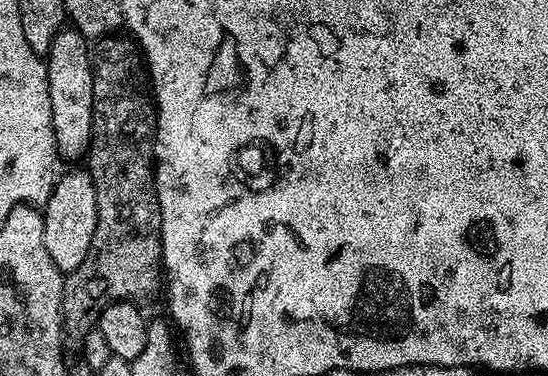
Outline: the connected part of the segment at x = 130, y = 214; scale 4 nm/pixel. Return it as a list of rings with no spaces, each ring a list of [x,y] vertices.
[[[111,34],[102,37],[92,48],[92,67],[94,77],[92,78],[92,130],[90,131],[90,147],[88,149],[88,171],[94,180],[96,194],[96,210],[98,211],[98,225],[96,226],[95,236],[92,238],[91,248],[88,250],[87,257],[76,270],[65,277],[62,286],[62,330],[63,333],[70,332],[75,338],[81,337],[87,332],[95,331],[98,327],[100,314],[108,306],[112,306],[121,300],[131,302],[143,302],[154,291],[159,291],[160,285],[164,280],[164,269],[162,266],[162,219],[158,210],[158,196],[154,192],[154,165],[152,163],[152,145],[154,143],[154,125],[156,123],[156,105],[152,95],[151,85],[148,83],[148,69],[142,55],[142,49],[129,35]]]

